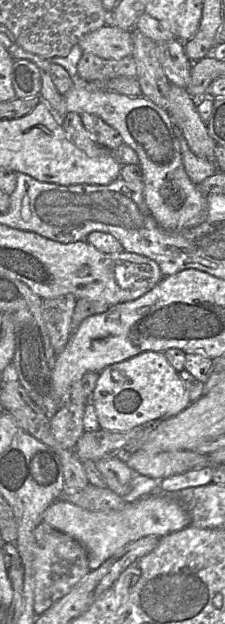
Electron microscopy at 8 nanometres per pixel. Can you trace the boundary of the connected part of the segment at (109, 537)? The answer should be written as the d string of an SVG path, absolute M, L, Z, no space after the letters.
M160 493L127 502L122 510L115 511L89 511L57 500L44 511L42 522L82 544L88 555L89 569L95 570L129 543L146 536L161 538L190 526L190 516L180 503Z

